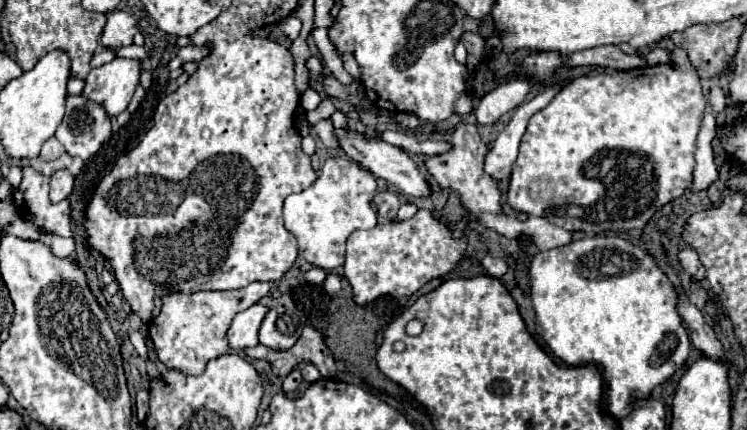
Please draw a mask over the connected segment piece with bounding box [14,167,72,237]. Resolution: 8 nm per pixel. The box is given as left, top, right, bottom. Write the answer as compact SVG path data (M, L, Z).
M32 167L24 169L24 177L18 189L14 189L14 203L18 209L18 215L22 219L30 219L38 229L46 229L54 235L60 237L72 237L70 231L70 203L68 201L60 201L58 205L52 205L48 201L48 177L36 173Z

